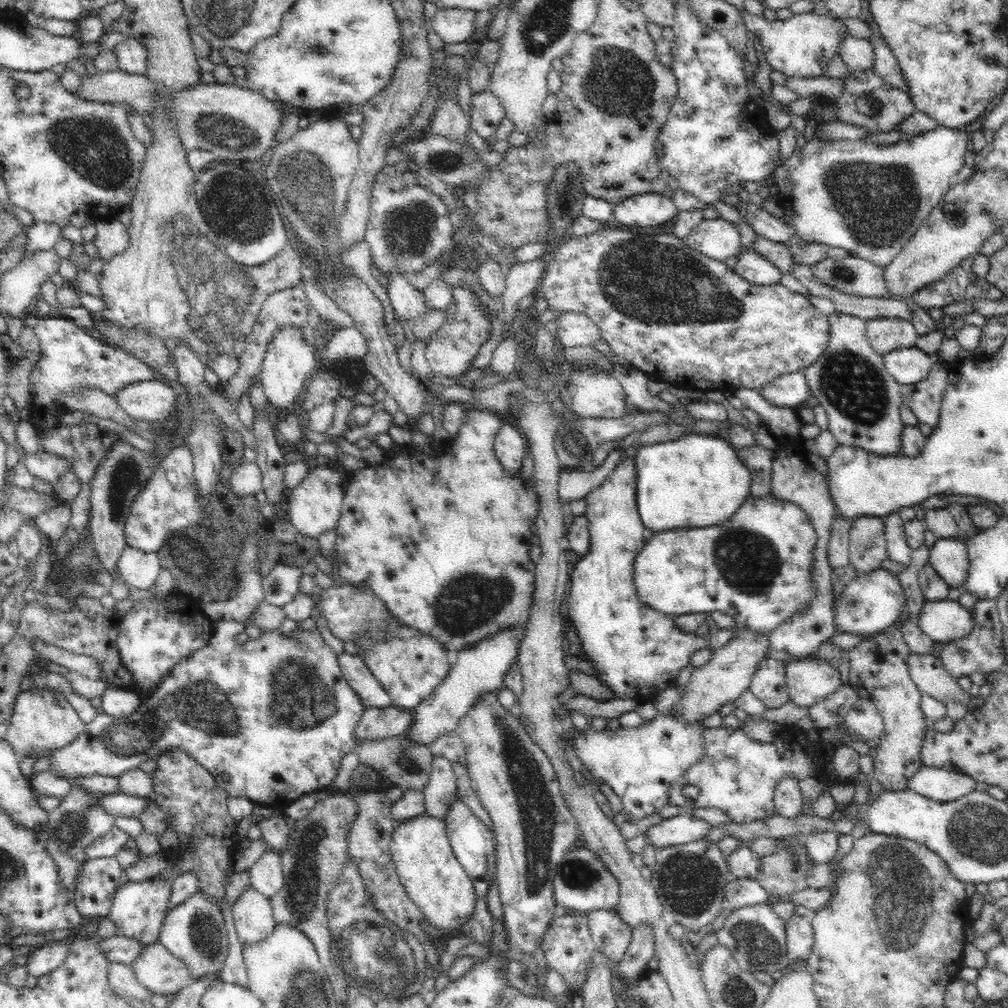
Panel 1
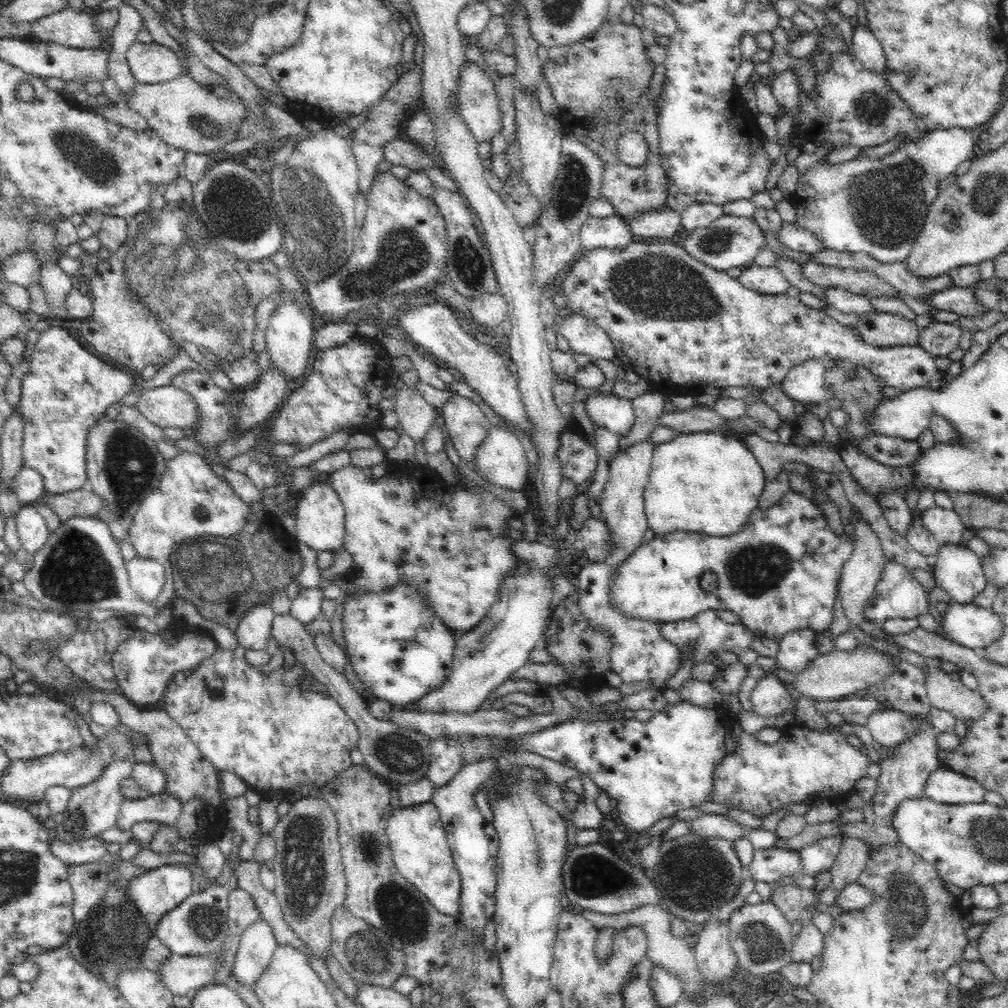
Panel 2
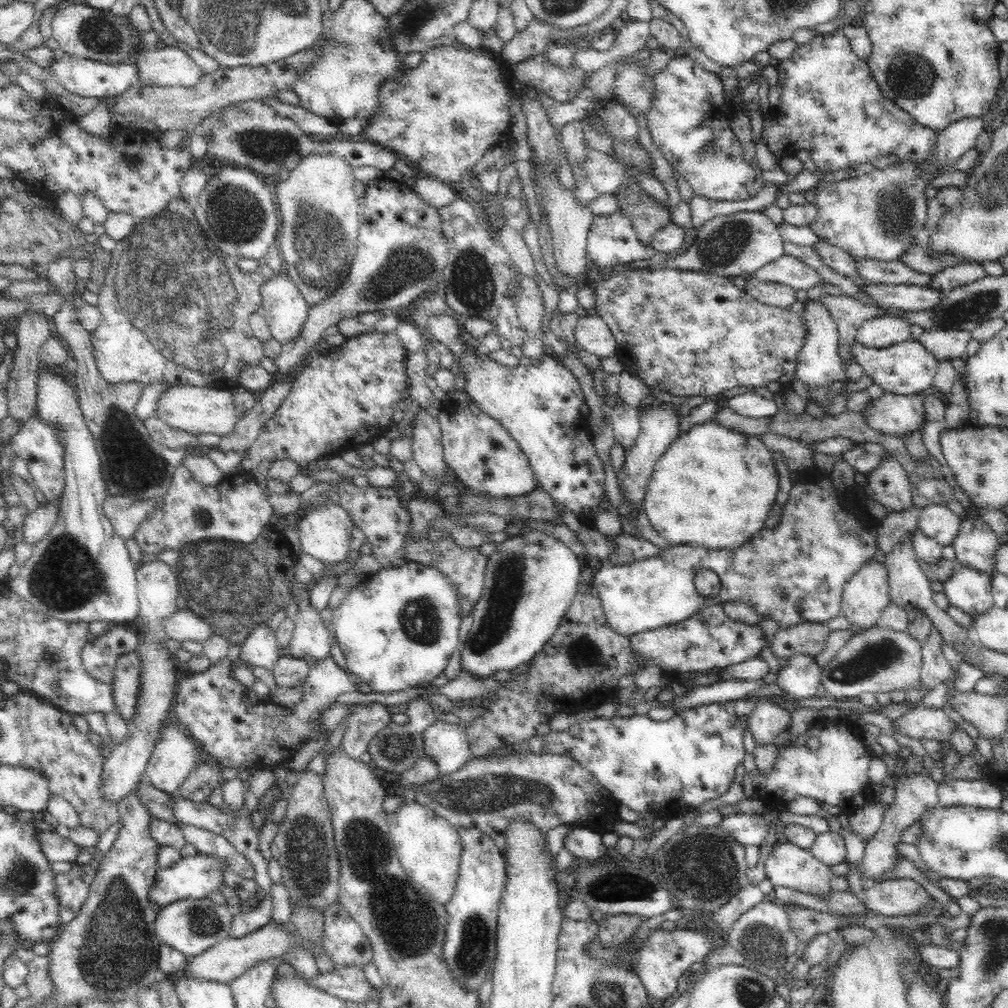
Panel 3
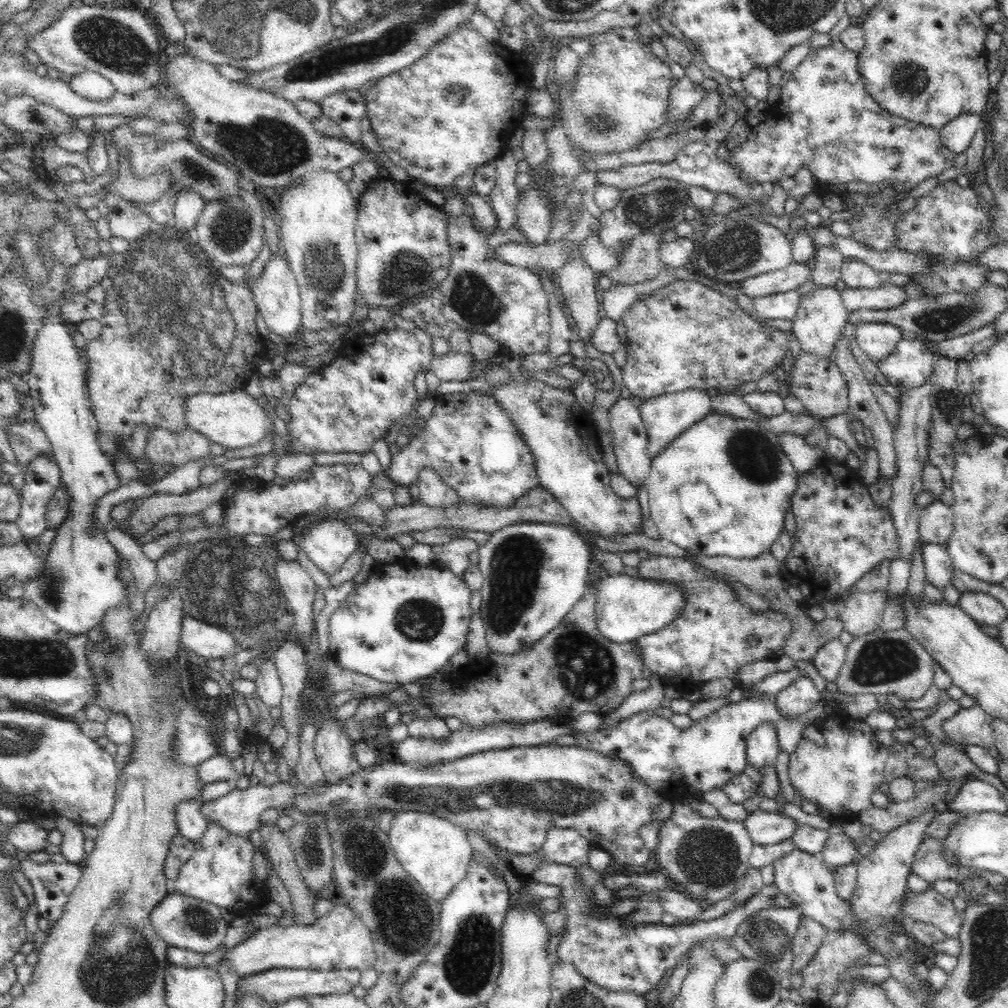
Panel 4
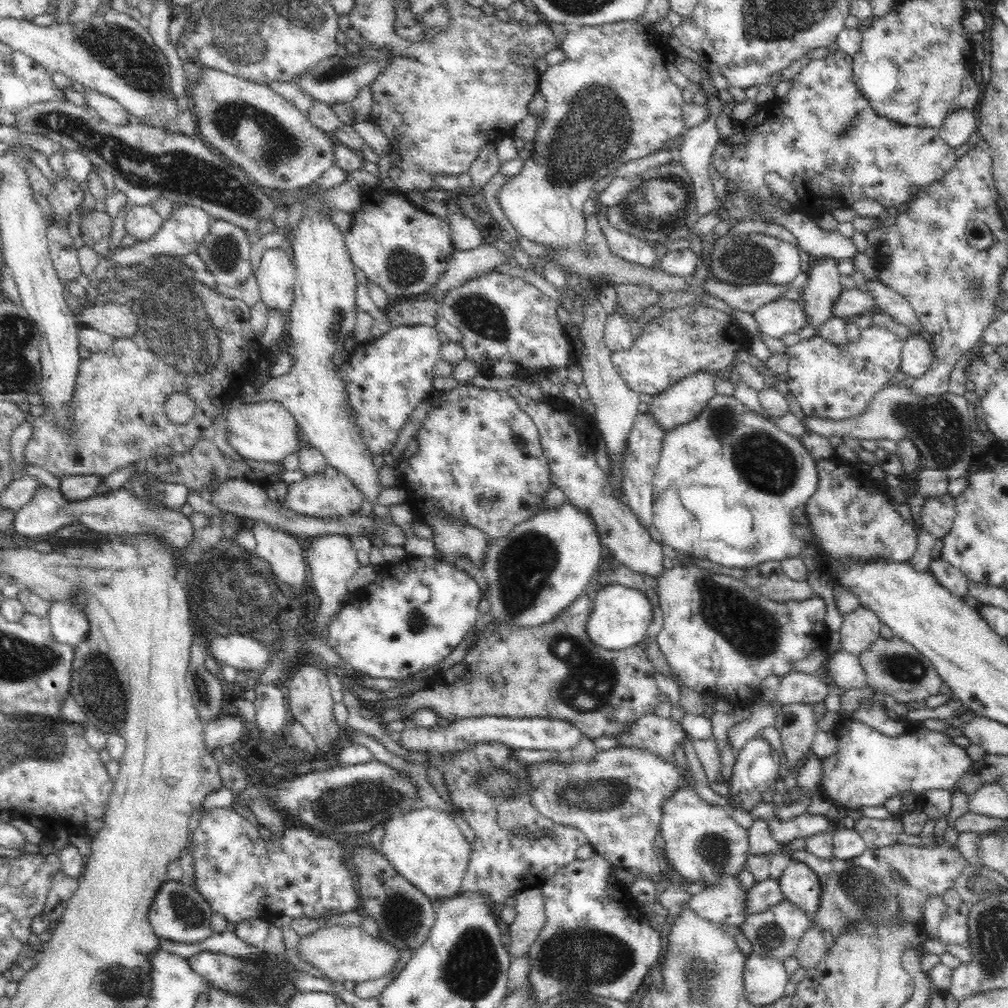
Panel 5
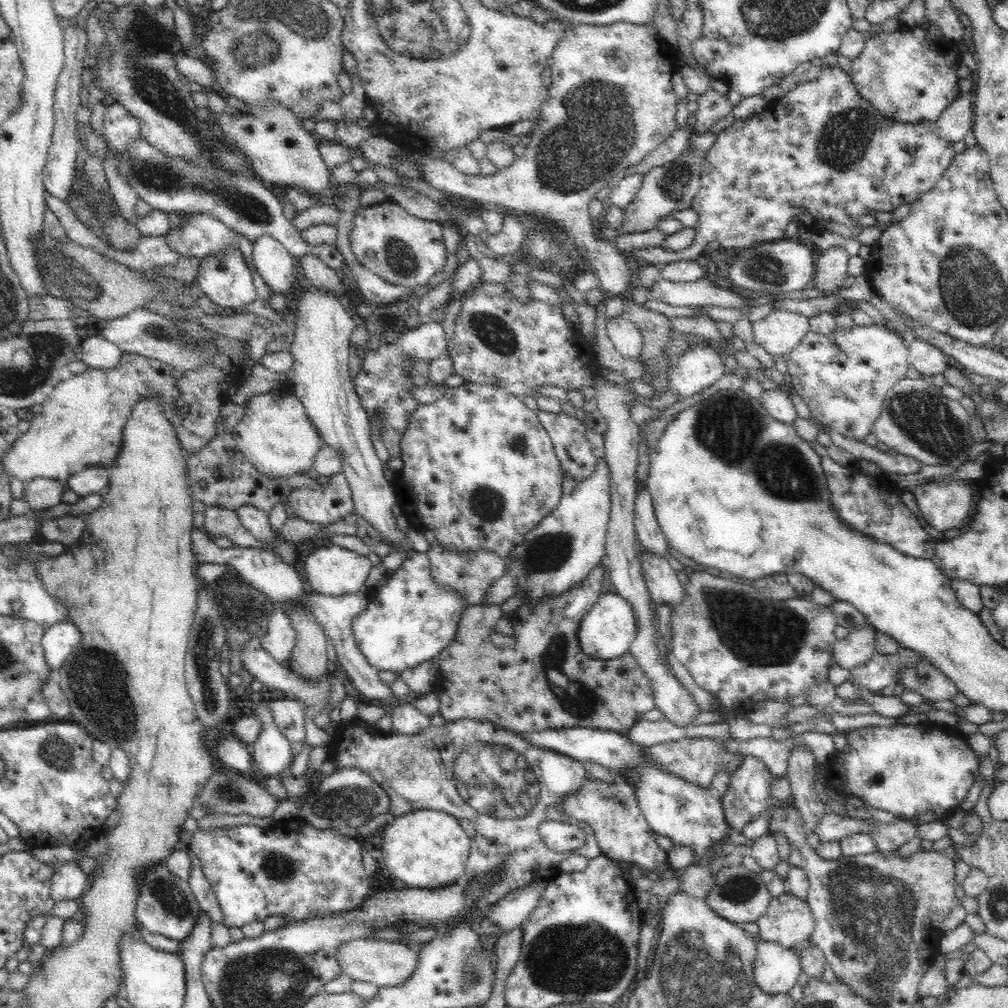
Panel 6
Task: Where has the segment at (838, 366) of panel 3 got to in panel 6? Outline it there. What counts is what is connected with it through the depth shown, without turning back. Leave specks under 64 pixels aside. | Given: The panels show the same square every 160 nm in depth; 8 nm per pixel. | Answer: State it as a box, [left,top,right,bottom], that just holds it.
[813,246,851,292]

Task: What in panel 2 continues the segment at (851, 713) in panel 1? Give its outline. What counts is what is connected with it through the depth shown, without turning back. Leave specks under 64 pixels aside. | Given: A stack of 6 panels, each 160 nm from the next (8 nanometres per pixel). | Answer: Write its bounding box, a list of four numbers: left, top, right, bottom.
[867,709,933,748]

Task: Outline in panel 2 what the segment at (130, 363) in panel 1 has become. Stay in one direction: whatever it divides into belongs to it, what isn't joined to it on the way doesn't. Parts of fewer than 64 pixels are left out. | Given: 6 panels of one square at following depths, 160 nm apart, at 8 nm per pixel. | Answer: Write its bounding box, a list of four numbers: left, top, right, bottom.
[18,323,139,495]

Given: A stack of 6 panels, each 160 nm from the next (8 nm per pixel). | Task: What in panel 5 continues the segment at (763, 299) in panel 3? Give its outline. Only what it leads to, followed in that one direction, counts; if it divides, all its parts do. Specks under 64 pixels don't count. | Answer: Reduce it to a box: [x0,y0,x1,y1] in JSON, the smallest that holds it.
[753,300,807,340]

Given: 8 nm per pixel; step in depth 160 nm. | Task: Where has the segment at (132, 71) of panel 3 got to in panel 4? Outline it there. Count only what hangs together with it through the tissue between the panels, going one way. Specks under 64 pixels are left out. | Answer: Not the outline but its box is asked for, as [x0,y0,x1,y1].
[69,71,115,102]

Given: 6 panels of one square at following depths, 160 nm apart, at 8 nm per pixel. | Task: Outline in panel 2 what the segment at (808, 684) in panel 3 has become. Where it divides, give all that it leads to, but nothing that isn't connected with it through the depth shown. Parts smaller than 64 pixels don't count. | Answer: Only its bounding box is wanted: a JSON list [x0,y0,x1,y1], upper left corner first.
[777,628,819,675]

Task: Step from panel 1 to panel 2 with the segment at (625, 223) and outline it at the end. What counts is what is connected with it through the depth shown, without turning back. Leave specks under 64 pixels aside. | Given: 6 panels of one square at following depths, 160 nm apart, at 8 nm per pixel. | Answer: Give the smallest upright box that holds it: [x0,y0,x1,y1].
[626,206,682,242]

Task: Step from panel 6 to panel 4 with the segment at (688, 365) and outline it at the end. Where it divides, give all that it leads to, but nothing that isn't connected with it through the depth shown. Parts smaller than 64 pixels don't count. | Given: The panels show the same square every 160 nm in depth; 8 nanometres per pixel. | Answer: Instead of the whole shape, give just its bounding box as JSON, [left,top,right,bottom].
[640,388,711,459]

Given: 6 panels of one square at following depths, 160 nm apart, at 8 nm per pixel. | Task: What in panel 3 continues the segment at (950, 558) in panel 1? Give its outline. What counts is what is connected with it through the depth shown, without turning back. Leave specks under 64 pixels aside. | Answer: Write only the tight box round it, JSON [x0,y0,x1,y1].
[943,563,995,616]

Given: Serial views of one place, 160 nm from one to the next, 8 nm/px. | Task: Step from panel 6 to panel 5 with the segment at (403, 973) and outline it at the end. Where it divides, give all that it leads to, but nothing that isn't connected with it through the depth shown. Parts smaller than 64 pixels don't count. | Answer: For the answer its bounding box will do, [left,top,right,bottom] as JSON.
[298,926,404,984]

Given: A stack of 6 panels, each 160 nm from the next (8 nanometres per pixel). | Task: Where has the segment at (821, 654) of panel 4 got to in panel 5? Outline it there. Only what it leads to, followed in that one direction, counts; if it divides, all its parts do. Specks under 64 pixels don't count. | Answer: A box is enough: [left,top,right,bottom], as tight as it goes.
[828,649,869,689]

